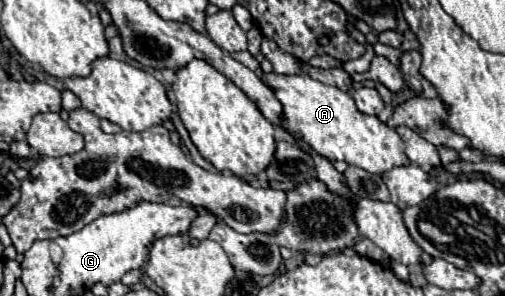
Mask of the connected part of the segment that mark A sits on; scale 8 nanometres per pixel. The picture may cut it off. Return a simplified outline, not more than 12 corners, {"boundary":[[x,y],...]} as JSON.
{"boundary":[[304,73],[260,79],[280,127],[328,161],[410,165],[398,133]]}

